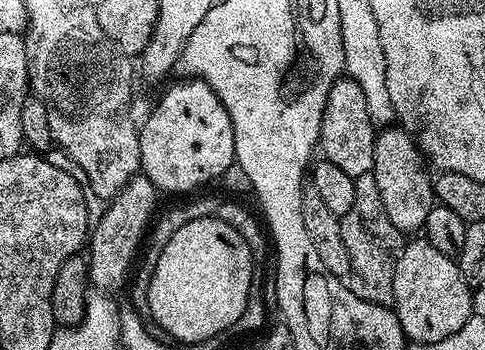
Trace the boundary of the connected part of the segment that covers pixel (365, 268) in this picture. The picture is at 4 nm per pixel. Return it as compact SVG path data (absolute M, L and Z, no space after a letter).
M364 173L355 178L355 200L351 203L351 211L347 211L347 215L340 218L343 244L347 247L347 255L351 255L351 271L347 278L350 291L359 299L367 299L372 305L392 306L395 263L407 241L387 216L387 210L383 207L383 198L379 195L379 183L375 183L372 173Z

